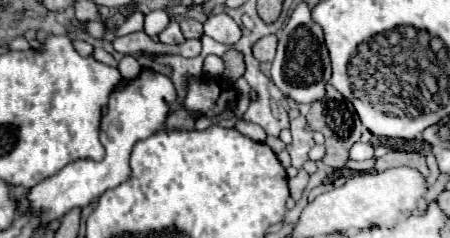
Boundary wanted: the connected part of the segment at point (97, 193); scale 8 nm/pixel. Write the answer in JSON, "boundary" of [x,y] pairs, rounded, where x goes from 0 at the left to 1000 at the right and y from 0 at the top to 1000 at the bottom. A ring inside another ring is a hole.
{"boundary":[[[316,294],[307,328],[280,336],[271,370],[253,370],[240,420],[240,471],[227,487],[222,521],[222,597],[236,613],[236,655],[222,681],[209,672],[169,672],[138,706],[129,731],[80,773],[67,815],[67,874],[93,891],[93,924],[138,916],[156,874],[196,866],[204,840],[218,840],[236,798],[271,773],[289,748],[289,639],[293,613],[338,571],[364,538],[364,513],[378,471],[378,437],[391,420],[391,370],[382,336],[342,294]]]}

